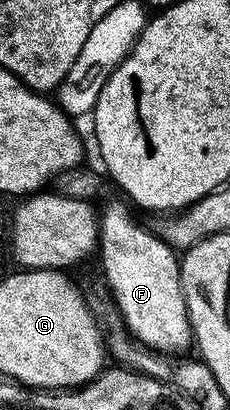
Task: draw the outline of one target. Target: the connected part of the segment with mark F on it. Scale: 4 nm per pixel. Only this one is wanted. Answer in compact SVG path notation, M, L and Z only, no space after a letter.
M124 200L113 201L103 209L103 228L99 258L101 269L105 272L105 281L113 292L113 301L117 304L120 320L128 329L133 340L146 345L158 355L181 355L185 348L194 344L193 329L189 326L187 303L183 299L181 286L181 262L178 250L172 249L167 242L161 240L156 232L144 229L135 218L129 214L130 206Z

